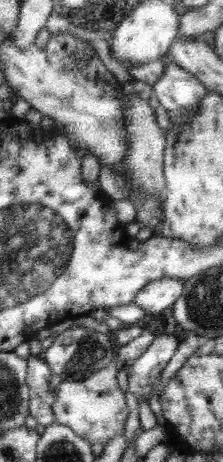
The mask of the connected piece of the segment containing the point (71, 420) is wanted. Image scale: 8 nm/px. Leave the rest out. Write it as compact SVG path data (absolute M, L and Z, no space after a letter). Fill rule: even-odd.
M143 329L140 336L117 349L117 356L108 367L93 373L86 380L60 383L55 389L56 400L52 407L55 422L71 427L75 433L85 437L91 444L101 442L105 446L107 439L121 435L125 430L125 421L128 418L122 371L129 361L135 361L143 355L143 352L147 351L155 337L155 332Z

